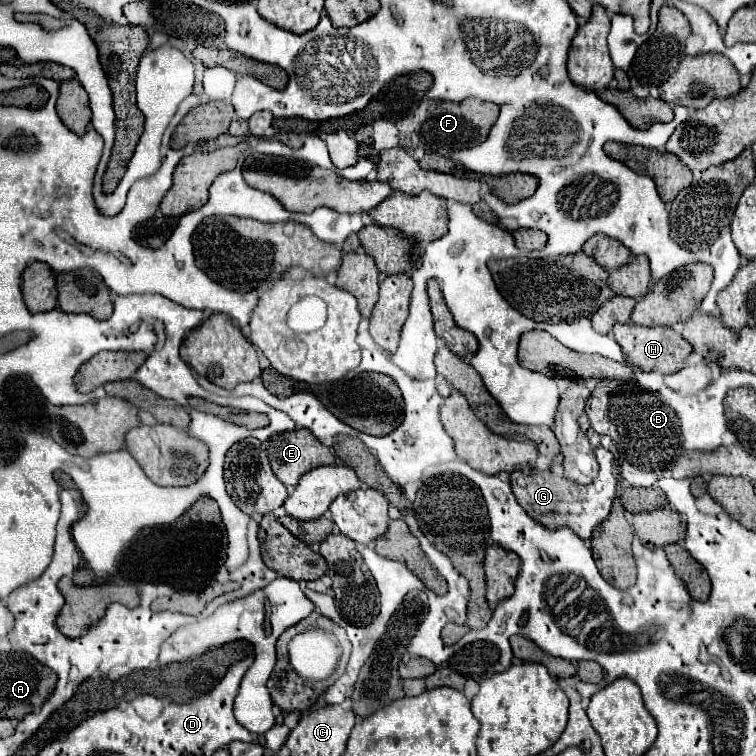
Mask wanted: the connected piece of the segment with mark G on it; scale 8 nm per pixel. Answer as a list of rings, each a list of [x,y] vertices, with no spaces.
[[[597,446],[595,448],[595,456],[599,462],[599,476],[593,484],[587,486],[579,486],[575,482],[569,482],[564,477],[556,476],[551,470],[529,470],[529,472],[513,472],[511,474],[511,488],[515,492],[517,502],[521,504],[521,508],[525,508],[525,512],[529,516],[533,516],[537,522],[545,524],[547,528],[561,528],[561,526],[569,526],[571,530],[575,530],[581,538],[589,538],[593,528],[597,524],[601,524],[611,510],[611,504],[615,500],[615,488],[617,488],[617,480],[613,476],[613,454],[603,448]]]

